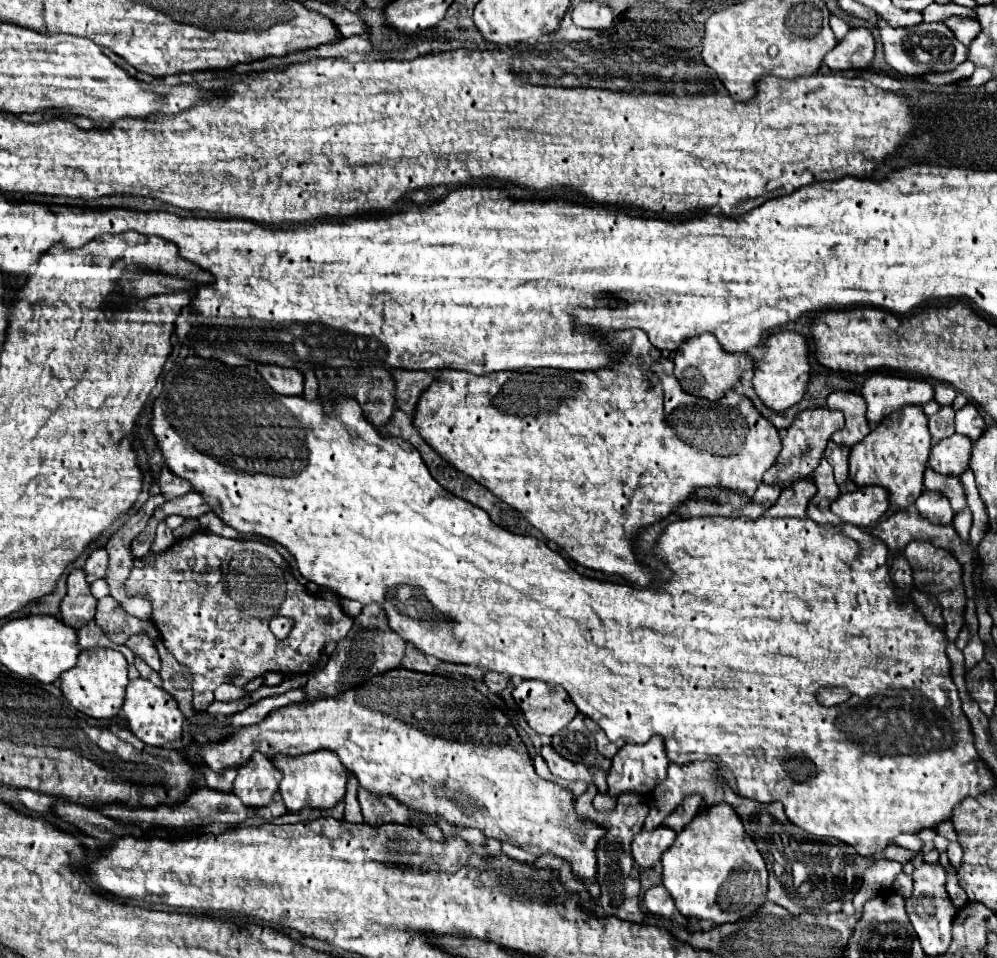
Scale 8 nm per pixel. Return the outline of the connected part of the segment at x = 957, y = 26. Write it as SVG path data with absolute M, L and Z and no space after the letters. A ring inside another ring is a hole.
M950 16L944 20L944 24L954 32L956 40L960 40L962 44L970 44L974 40L974 36L980 32L980 24L978 20L970 20L970 18L960 18L960 16Z

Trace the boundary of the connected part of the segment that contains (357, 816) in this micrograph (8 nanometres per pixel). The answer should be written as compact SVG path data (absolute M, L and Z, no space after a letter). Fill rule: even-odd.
M350 780L348 788L346 788L346 796L344 796L344 804L346 804L344 820L348 820L348 822L362 822L362 814L360 814L360 804L358 804L358 798L356 798L356 790L358 790L358 780Z

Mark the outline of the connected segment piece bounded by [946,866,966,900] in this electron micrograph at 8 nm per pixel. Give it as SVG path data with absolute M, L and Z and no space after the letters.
M950 866L950 871L947 875L946 890L949 894L949 897L952 900L955 900L955 899L965 900L966 899L966 893L961 888L958 882L957 871L954 868L952 868L952 866Z

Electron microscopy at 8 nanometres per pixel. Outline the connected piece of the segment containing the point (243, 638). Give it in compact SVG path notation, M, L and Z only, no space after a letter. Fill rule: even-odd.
M200 530L190 538L178 540L170 550L158 552L150 564L142 566L140 558L136 558L132 572L124 582L128 598L144 596L152 602L152 622L160 630L164 646L192 674L192 706L198 712L208 708L214 700L214 688L220 684L246 686L252 678L266 672L312 672L326 642L338 642L354 624L338 602L312 600L298 580L290 580L288 616L296 618L296 626L286 640L278 640L268 628L268 614L248 614L232 594L224 594L224 590L228 592L228 574L232 574L232 558L236 558L236 554L210 554L210 544L204 544L204 534L210 532ZM324 618L332 618L332 624L326 624Z

